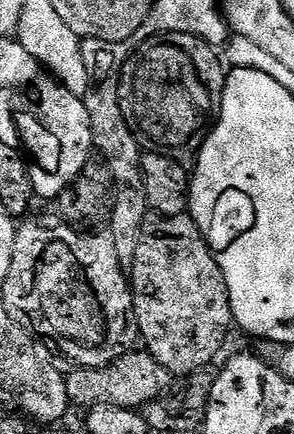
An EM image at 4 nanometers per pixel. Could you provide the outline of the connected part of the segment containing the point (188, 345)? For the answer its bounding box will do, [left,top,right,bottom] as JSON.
[128,215,235,377]

